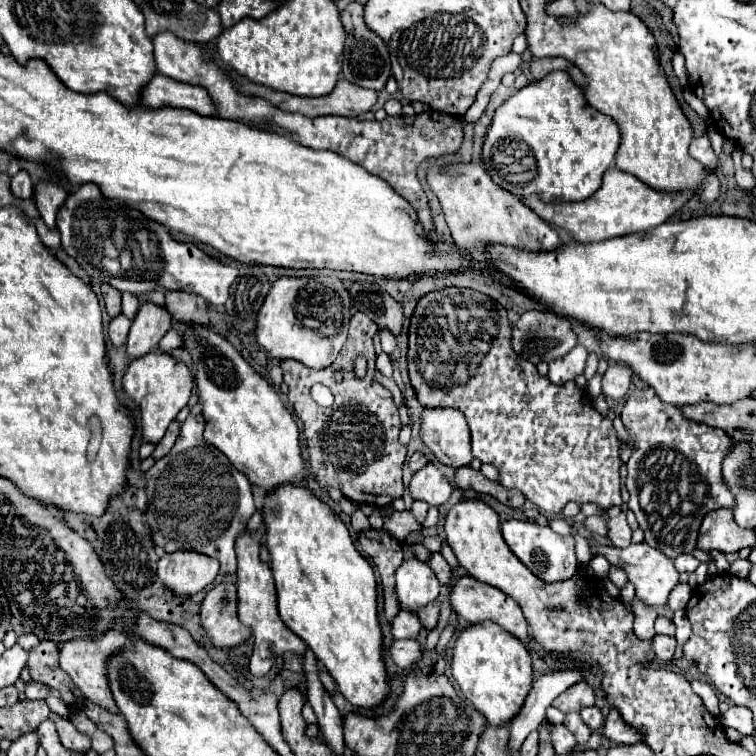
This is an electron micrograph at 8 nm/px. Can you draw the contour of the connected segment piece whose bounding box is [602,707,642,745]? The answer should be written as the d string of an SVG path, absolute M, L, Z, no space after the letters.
M612 707L610 715L606 717L606 723L604 723L604 727L602 727L602 733L604 733L612 743L618 743L618 745L642 741L642 731L636 731L634 727L626 725L616 707Z

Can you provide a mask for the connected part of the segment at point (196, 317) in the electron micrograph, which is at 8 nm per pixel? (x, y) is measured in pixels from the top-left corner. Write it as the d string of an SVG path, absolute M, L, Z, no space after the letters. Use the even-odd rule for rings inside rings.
M166 291L166 309L184 325L208 325L208 303L202 297L178 291Z

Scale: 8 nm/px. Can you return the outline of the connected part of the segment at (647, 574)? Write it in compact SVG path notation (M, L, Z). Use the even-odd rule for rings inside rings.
M646 543L630 545L626 549L600 545L598 553L604 555L612 565L618 565L618 567L622 567L628 573L628 581L632 581L634 587L636 587L636 597L640 601L644 601L646 605L652 605L652 607L666 605L670 591L678 585L678 571L674 569L674 563L666 555L656 551L654 547L648 547Z

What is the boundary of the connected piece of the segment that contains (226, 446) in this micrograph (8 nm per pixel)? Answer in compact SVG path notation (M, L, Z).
M182 327L184 347L192 353L192 367L206 419L204 439L220 449L230 463L264 491L280 485L298 485L306 479L306 465L298 441L298 425L280 395L252 365L208 327Z

